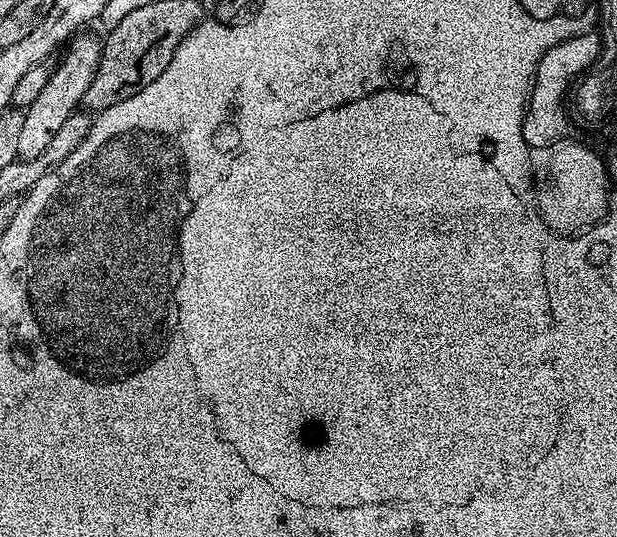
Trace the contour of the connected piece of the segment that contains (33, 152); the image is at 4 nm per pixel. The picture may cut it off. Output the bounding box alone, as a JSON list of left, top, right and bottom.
[19,33,103,159]

